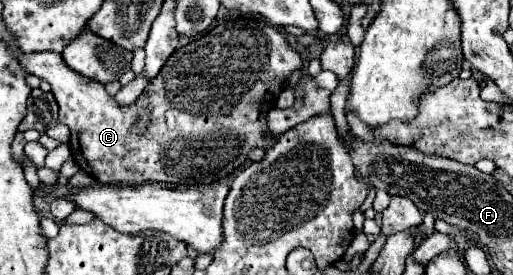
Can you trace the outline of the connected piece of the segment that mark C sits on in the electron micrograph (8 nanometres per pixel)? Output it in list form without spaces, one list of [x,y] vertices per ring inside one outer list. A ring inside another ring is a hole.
[[[240,16],[236,20],[220,22],[202,38],[178,48],[162,66],[160,74],[148,84],[142,96],[148,102],[146,106],[116,106],[114,96],[110,96],[100,82],[88,80],[82,74],[68,70],[68,64],[62,60],[62,54],[56,52],[24,54],[20,58],[30,74],[40,76],[52,86],[52,94],[60,106],[58,122],[70,128],[68,146],[76,164],[94,176],[100,184],[130,186],[144,182],[200,186],[230,176],[234,170],[244,166],[248,154],[254,148],[270,148],[276,144],[278,136],[272,136],[266,122],[268,112],[274,108],[276,98],[286,88],[290,74],[304,68],[302,56],[290,46],[286,36],[276,30],[276,26],[270,26],[270,22],[264,22],[260,16]],[[140,110],[150,110],[148,126],[142,132],[130,132],[132,122],[136,122],[140,116]]]

